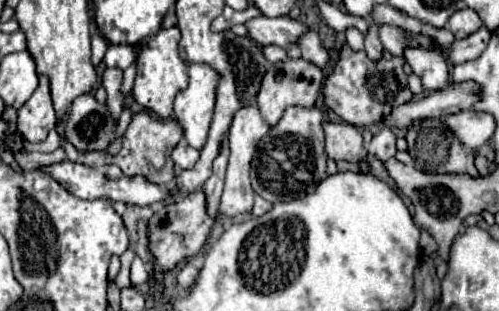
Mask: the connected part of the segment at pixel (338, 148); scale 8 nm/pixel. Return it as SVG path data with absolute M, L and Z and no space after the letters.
M324 124L326 130L326 154L334 162L348 160L348 162L360 162L366 158L366 148L362 134L352 124Z

